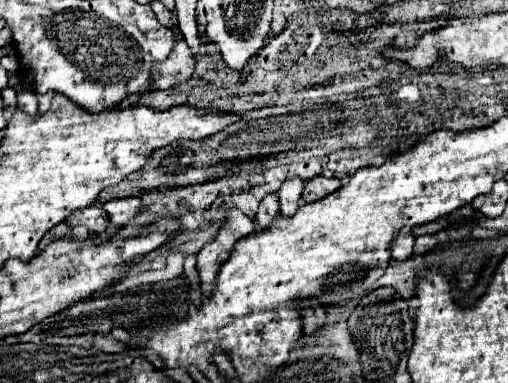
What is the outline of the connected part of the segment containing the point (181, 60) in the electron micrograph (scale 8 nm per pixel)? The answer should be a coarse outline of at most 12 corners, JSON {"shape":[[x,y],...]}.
{"shape":[[177,32],[165,62],[151,66],[155,88],[191,78],[195,58]]}

